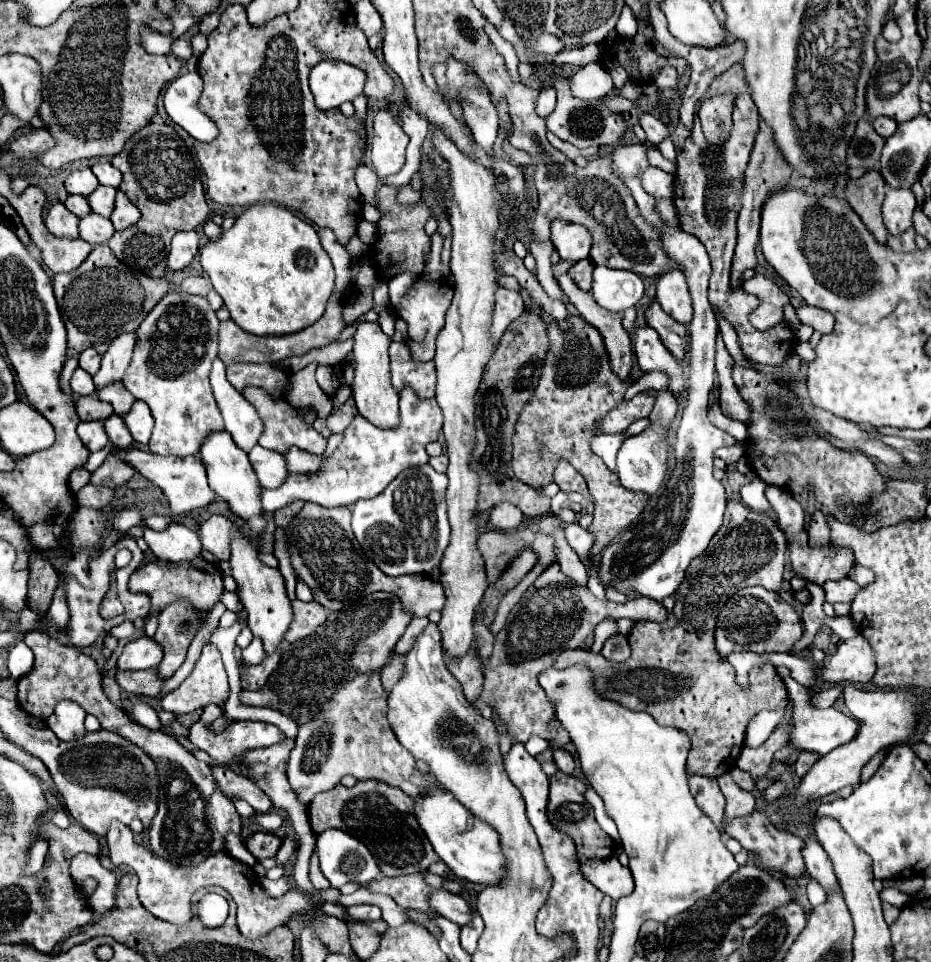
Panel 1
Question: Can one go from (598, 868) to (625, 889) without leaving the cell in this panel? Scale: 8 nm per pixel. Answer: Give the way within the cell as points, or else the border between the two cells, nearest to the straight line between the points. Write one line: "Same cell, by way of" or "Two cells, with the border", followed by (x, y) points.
Same cell, by way of (625, 883)

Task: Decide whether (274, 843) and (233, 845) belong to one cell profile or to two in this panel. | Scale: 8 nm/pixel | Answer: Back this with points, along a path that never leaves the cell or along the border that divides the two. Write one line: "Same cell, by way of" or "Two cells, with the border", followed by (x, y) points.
Two cells, with the border (244, 837), (244, 844), (246, 846), (246, 849), (248, 849), (248, 851), (257, 859), (257, 862)

